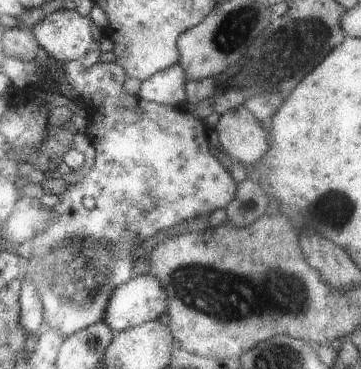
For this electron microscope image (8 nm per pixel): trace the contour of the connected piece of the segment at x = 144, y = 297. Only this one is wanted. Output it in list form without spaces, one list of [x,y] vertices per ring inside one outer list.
[[[137,273],[115,289],[104,322],[117,333],[159,319],[167,307],[167,295],[161,283],[150,274]]]

